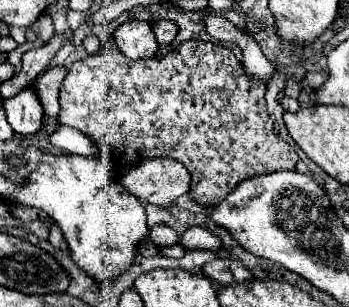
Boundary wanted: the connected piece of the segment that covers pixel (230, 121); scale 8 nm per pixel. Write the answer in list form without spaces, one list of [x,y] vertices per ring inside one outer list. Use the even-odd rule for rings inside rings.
[[[110,36],[102,52],[76,60],[70,66],[60,90],[60,122],[88,136],[100,150],[98,158],[116,172],[114,176],[118,180],[122,178],[118,172],[138,166],[144,158],[176,158],[192,176],[190,198],[208,208],[218,206],[242,178],[272,174],[274,170],[296,170],[298,154],[274,132],[274,122],[266,112],[264,92],[266,86],[252,82],[244,74],[242,62],[238,62],[234,52],[226,50],[224,44],[188,40],[166,56],[160,56],[160,60],[130,60],[120,54]],[[194,50],[204,50],[206,56],[198,58]]]

